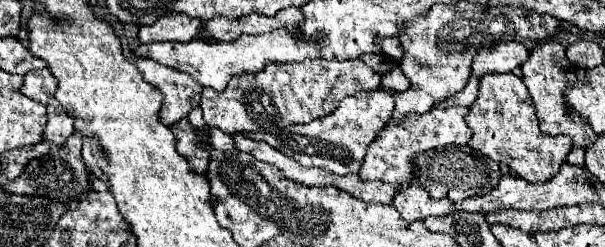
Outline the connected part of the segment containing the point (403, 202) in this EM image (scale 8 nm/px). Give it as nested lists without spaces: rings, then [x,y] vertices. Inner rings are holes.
[[[418,185],[398,189],[398,193],[394,197],[394,207],[406,221],[424,221],[430,215],[452,213],[452,201],[432,199],[428,195],[428,191],[424,191]]]

